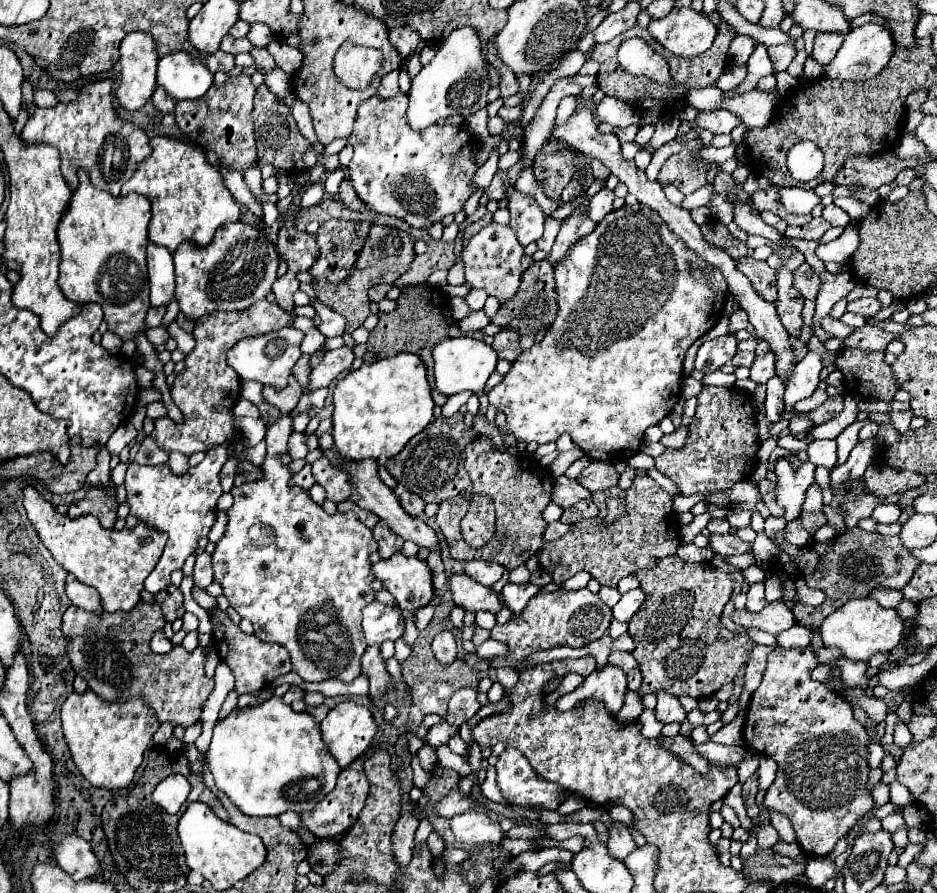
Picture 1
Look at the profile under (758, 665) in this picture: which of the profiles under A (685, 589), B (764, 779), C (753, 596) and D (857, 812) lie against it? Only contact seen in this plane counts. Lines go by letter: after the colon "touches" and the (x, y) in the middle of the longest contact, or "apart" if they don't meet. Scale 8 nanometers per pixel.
A: touches (749, 654)
B: apart
C: apart
D: touches (764, 671)

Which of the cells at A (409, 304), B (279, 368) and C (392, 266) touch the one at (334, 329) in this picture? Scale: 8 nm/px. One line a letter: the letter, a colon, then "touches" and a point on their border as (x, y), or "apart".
A: apart
B: apart
C: touches (335, 311)

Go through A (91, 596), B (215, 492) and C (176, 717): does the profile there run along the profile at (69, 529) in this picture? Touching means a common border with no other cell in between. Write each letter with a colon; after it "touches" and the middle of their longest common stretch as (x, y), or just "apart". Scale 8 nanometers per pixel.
A: touches (90, 586)
B: touches (162, 551)
C: touches (122, 610)

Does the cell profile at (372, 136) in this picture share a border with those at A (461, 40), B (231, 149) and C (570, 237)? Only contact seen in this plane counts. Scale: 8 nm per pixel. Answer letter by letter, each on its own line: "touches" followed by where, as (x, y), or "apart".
A: touches (408, 121)
B: apart
C: apart

